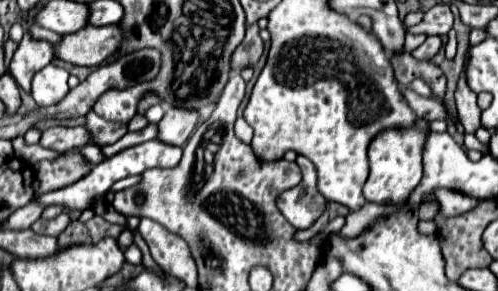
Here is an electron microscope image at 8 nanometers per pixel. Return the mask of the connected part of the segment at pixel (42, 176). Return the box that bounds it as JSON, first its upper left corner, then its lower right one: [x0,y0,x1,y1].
[35,150,91,196]

